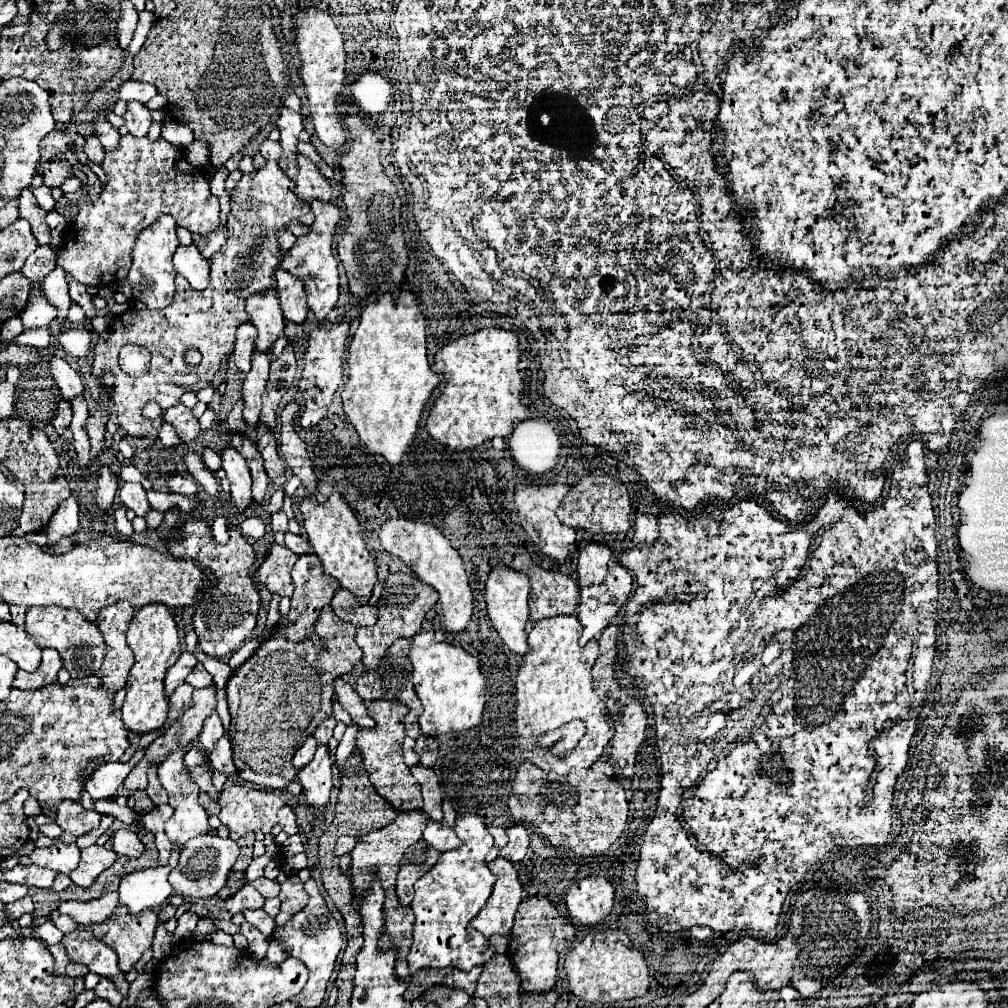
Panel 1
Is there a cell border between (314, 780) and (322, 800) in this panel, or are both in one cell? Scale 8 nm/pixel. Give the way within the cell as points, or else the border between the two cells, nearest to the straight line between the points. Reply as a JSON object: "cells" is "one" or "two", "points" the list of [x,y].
{"cells":"one","points":[[316,790]]}

